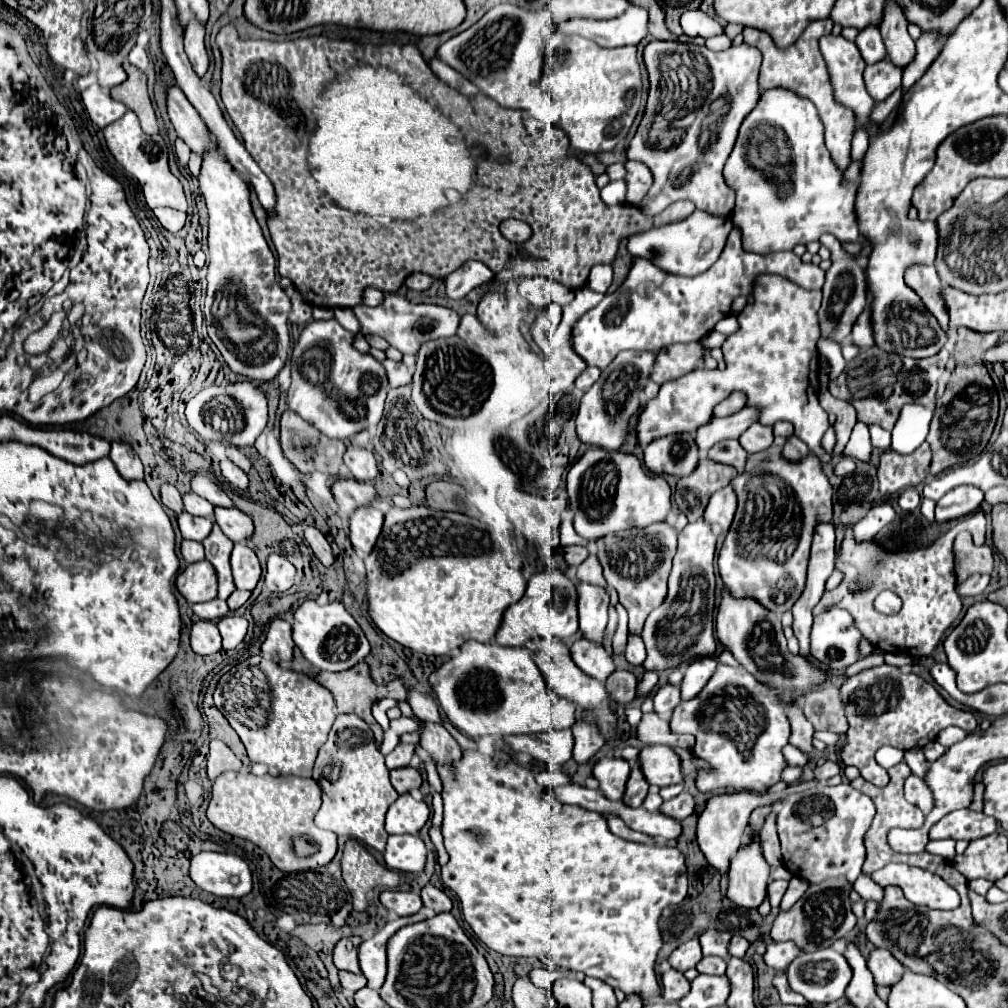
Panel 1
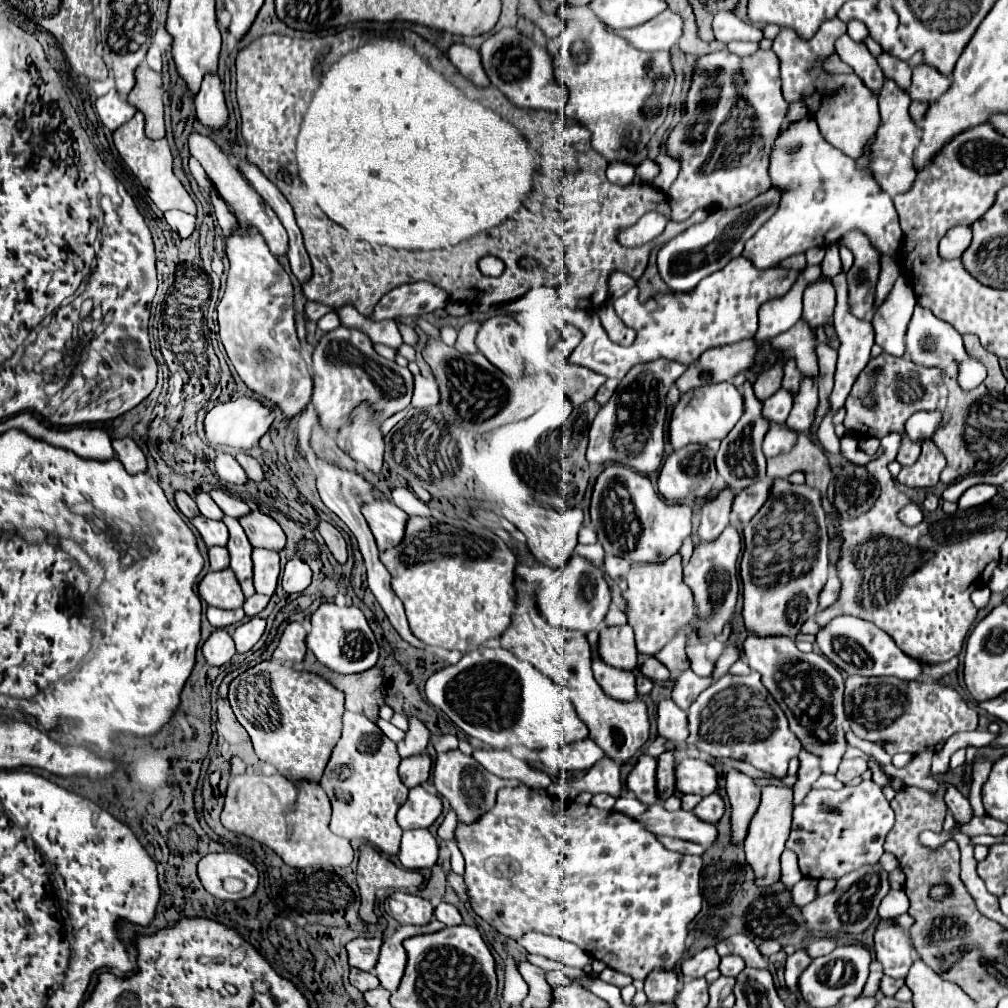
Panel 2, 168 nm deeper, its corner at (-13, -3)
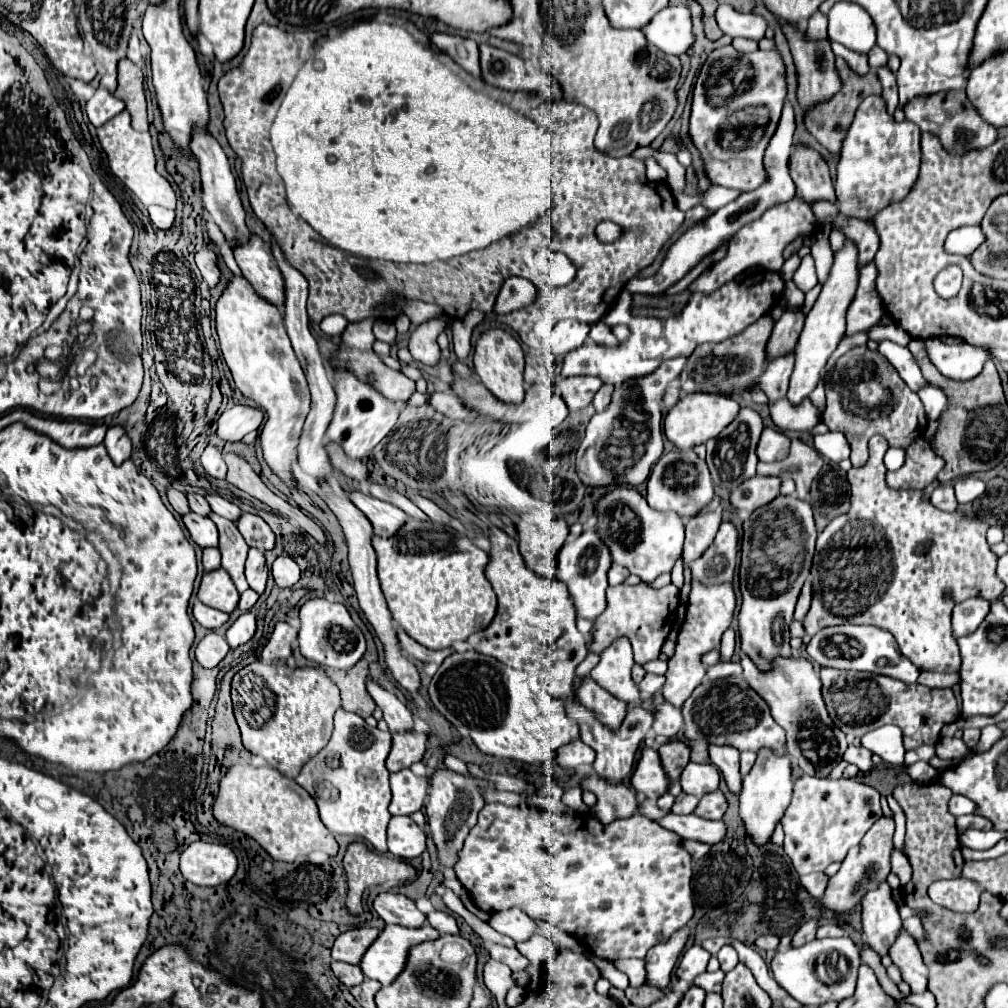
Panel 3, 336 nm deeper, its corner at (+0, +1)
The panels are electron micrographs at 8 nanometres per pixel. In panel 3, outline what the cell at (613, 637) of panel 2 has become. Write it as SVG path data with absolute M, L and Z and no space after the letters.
M620 636L600 652L600 662L590 672L590 676L616 698L640 706L638 688L630 678L632 666L634 666L632 646L626 636Z

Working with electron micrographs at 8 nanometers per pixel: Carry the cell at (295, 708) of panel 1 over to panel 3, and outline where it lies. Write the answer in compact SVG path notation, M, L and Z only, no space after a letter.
M252 662L234 674L234 694L242 706L234 706L234 716L242 732L242 744L248 752L262 756L286 778L296 778L302 766L314 758L330 740L332 716L340 708L340 694L322 668L288 668L286 664Z

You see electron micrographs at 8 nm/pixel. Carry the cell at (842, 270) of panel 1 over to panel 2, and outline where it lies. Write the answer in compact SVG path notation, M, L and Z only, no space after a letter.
M847 232L841 242L855 254L855 264L847 272L849 280L849 306L857 318L869 318L873 312L875 300L875 284L879 274L879 250L871 246L871 240L859 232Z

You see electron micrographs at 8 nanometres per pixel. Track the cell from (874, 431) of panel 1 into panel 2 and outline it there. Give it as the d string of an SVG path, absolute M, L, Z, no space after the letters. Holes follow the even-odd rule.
M889 434L881 440L883 454L869 464L865 464L867 472L879 482L881 486L881 496L875 500L875 506L867 512L861 514L859 518L853 520L839 520L835 526L835 534L843 538L843 546L839 546L839 566L837 566L837 576L841 580L841 594L837 602L817 614L819 626L825 626L829 620L841 614L857 616L863 620L873 622L881 630L885 630L897 646L909 654L911 658L917 658L921 664L939 664L939 662L949 662L953 656L961 652L963 640L975 622L975 606L969 598L973 584L981 578L985 568L993 562L999 564L999 548L1007 538L1005 530L993 530L993 532L983 532L977 534L969 540L955 542L955 544L939 544L929 536L929 524L921 522L913 528L905 526L899 520L899 512L911 502L901 490L897 490L893 476L887 470L887 464L895 460L897 450L899 450L901 436L899 434ZM895 564L899 566L899 580L879 580L879 574L895 574Z

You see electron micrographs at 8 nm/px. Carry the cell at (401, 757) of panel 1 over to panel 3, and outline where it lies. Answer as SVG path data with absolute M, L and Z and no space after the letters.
M368 680L366 682L370 696L374 698L374 702L378 704L378 708L384 712L384 720L388 722L388 728L392 734L400 734L400 732L412 732L414 730L414 720L412 720L412 712L408 710L408 706L404 702L400 702L392 692L386 692L384 688L380 688L376 682Z

